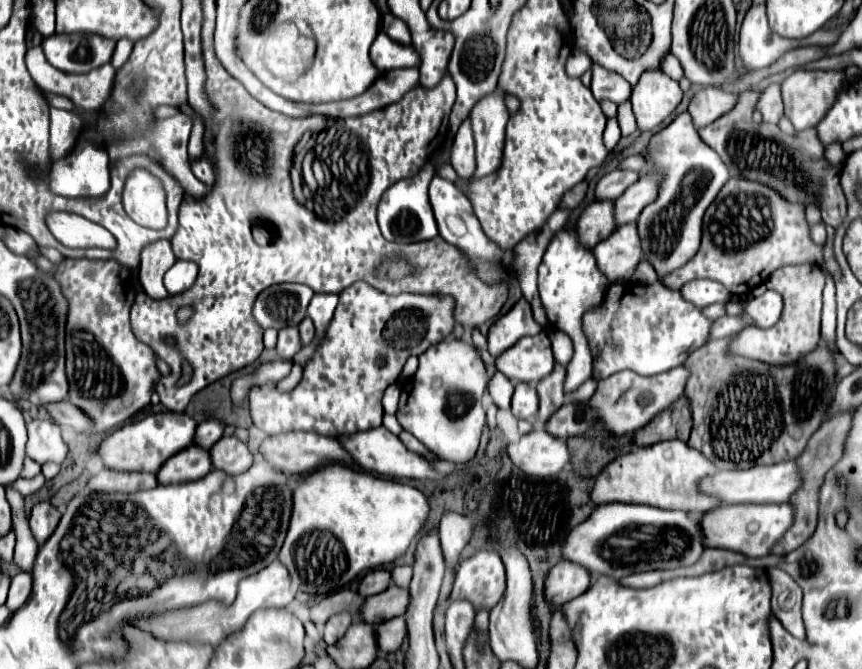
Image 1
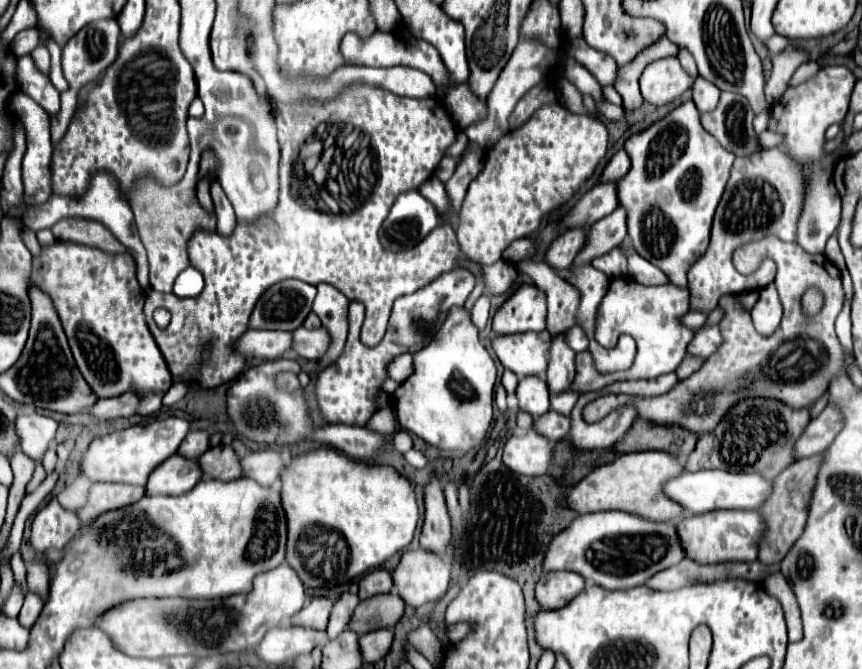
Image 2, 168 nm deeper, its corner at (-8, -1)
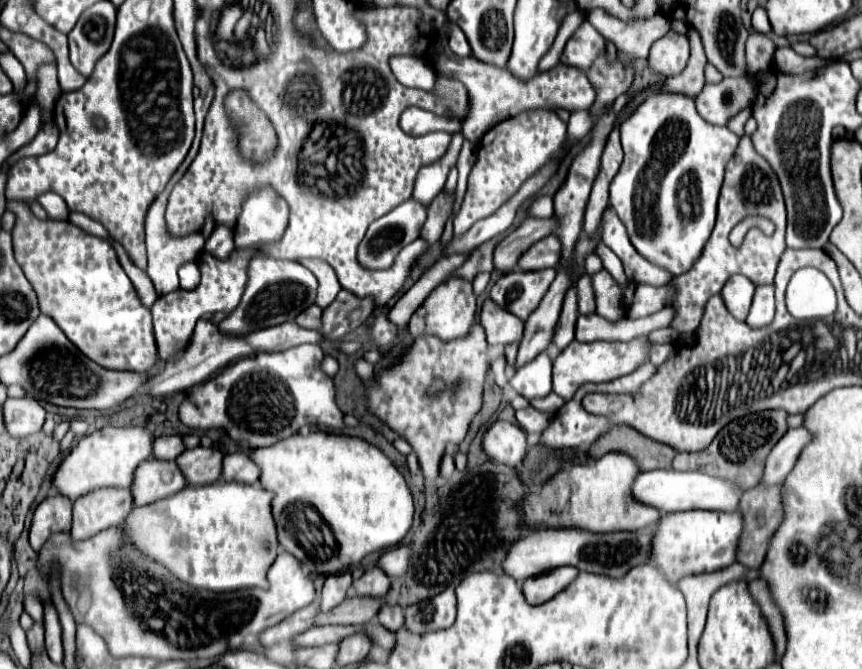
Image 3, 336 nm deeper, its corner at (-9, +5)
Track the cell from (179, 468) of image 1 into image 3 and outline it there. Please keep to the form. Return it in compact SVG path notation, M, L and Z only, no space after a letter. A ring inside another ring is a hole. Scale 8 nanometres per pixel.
M147 459L135 469L135 481L131 483L133 505L149 505L151 501L171 497L185 485L187 481L175 461Z

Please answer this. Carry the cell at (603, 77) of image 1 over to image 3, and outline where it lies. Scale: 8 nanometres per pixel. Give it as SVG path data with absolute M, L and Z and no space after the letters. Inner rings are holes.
M583 21L571 39L565 43L561 53L561 63L577 69L587 69L597 59L599 53L605 51L605 39L591 23Z

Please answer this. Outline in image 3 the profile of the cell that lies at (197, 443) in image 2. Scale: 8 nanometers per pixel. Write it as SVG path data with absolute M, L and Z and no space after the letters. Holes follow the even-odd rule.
M161 435L155 439L153 445L153 457L155 459L163 459L163 461L173 461L183 453L183 443L179 435Z

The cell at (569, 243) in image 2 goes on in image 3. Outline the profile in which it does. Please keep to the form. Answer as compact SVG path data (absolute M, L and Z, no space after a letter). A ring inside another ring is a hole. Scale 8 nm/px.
M543 237L543 241L537 241L535 245L531 245L531 249L527 249L527 253L523 253L523 257L519 259L519 269L523 271L537 271L537 269L545 269L545 267L557 267L561 259L561 243L557 237Z

